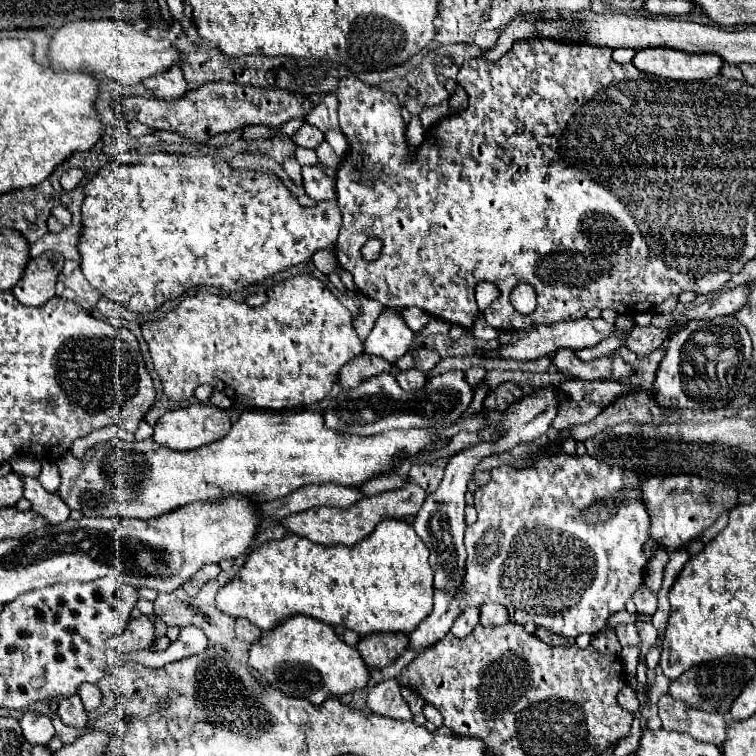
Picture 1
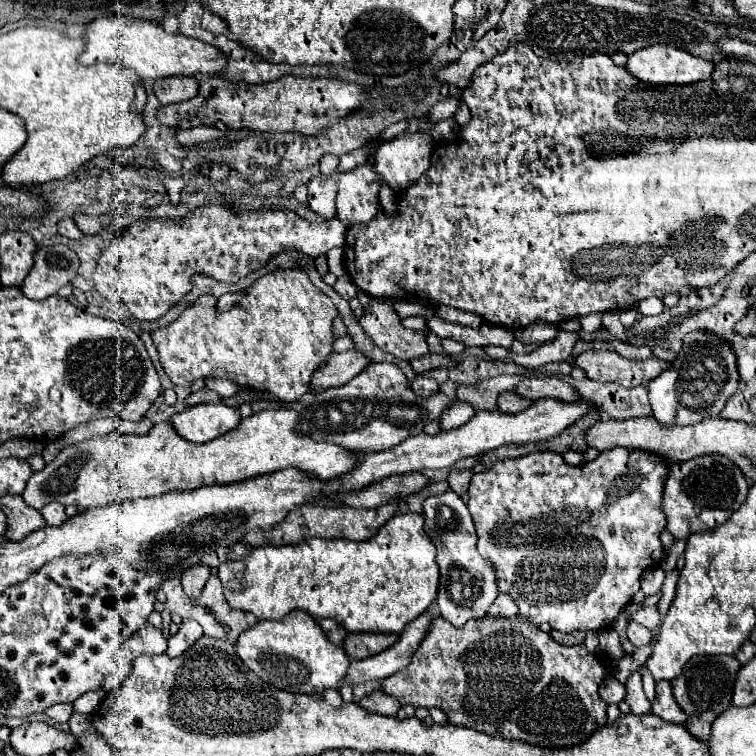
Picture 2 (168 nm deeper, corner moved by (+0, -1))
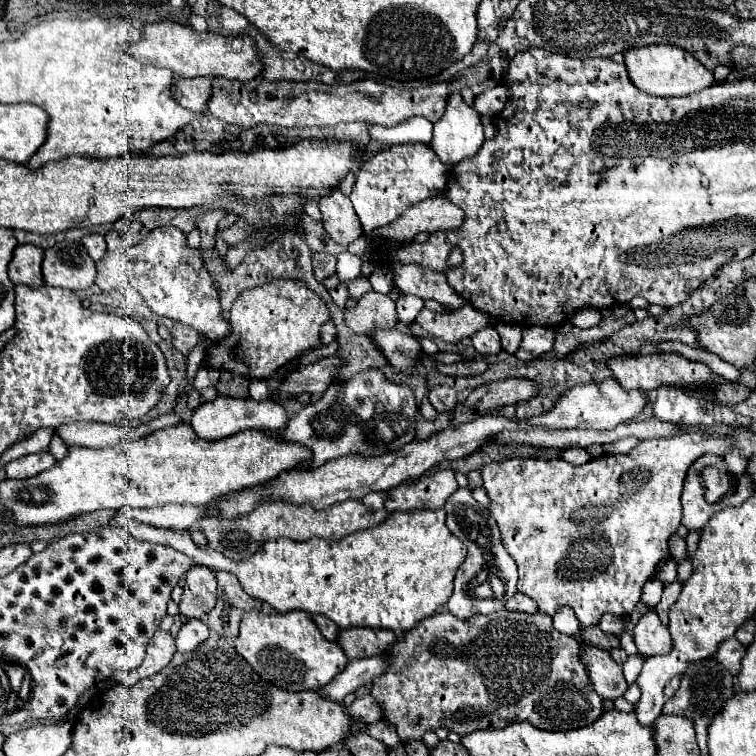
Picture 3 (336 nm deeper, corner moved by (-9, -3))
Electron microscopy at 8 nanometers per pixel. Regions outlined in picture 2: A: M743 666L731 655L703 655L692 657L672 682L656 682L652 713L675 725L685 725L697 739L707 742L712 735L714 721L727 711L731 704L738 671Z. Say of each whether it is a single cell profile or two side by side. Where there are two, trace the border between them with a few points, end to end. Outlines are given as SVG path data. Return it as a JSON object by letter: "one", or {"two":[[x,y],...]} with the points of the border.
{"A":{"two":[[671,682],[673,697],[686,716],[685,725]]}}

